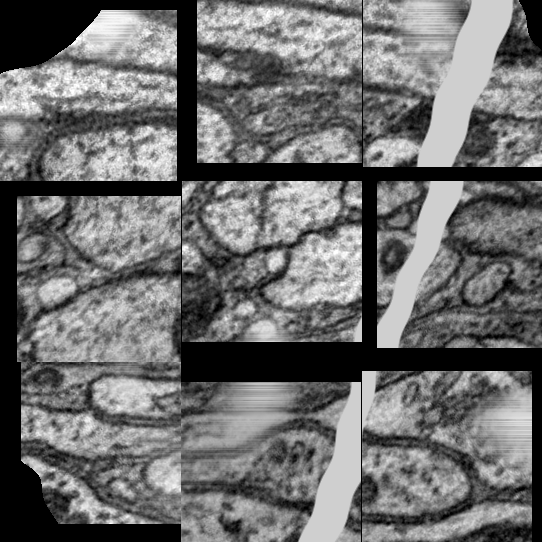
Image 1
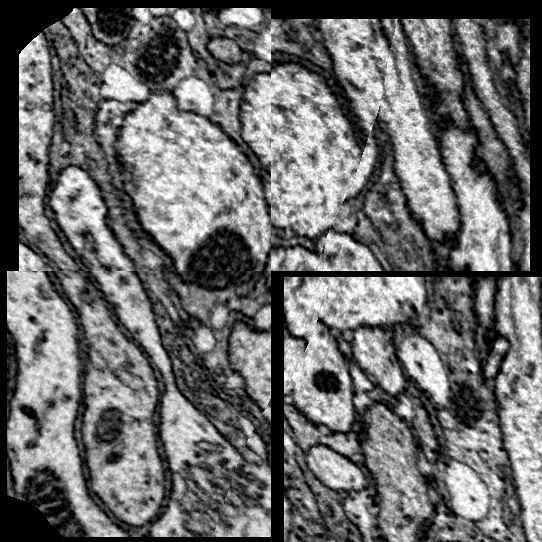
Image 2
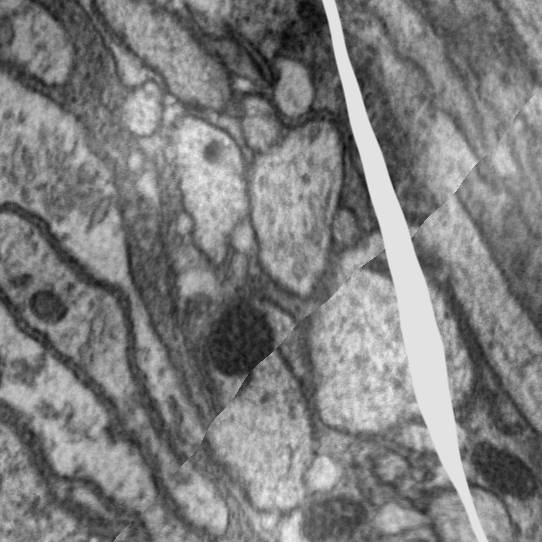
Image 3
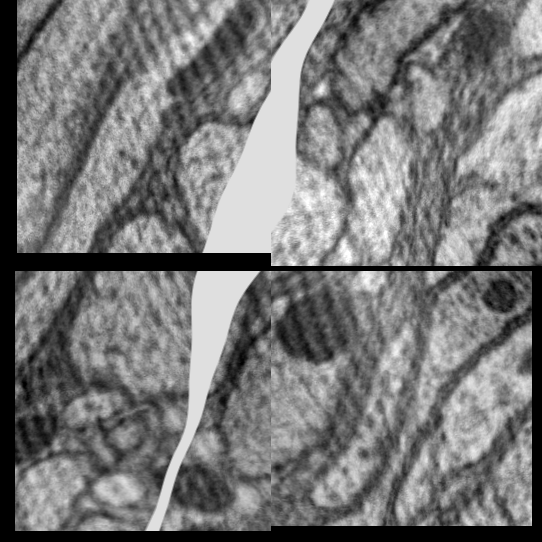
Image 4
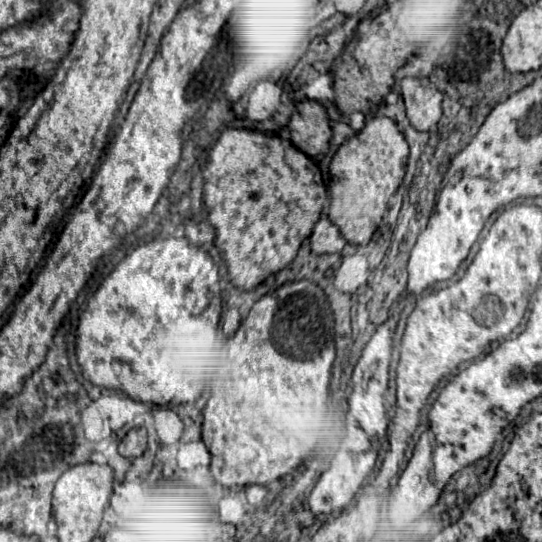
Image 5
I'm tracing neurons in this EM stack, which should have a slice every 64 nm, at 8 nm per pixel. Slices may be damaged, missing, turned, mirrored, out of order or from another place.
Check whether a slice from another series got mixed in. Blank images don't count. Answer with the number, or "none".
none

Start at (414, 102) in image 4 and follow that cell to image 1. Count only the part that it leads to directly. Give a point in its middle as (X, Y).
(491, 280)

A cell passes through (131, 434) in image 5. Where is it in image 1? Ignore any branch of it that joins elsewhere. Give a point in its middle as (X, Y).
(30, 248)

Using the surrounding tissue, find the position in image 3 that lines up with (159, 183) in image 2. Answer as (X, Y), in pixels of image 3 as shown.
(248, 457)

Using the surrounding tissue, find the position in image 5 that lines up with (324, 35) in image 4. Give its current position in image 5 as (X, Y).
(322, 41)

